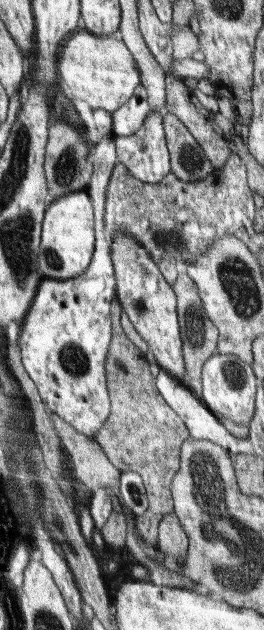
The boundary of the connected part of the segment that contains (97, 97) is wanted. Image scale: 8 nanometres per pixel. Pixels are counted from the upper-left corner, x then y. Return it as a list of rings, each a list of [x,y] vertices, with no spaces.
[[[81,29],[61,44],[57,58],[58,83],[73,99],[81,99],[95,111],[105,109],[113,113],[125,105],[139,85],[137,62],[124,41],[109,39],[109,36],[95,35]]]

